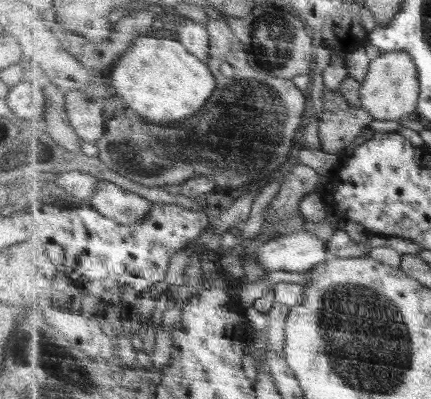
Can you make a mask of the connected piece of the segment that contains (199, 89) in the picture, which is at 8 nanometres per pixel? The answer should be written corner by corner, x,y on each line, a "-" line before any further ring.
155,31
137,38
108,75
115,92
128,107
164,126
180,124
197,115
218,88
218,78
207,62
191,53
181,40
160,39
155,37

